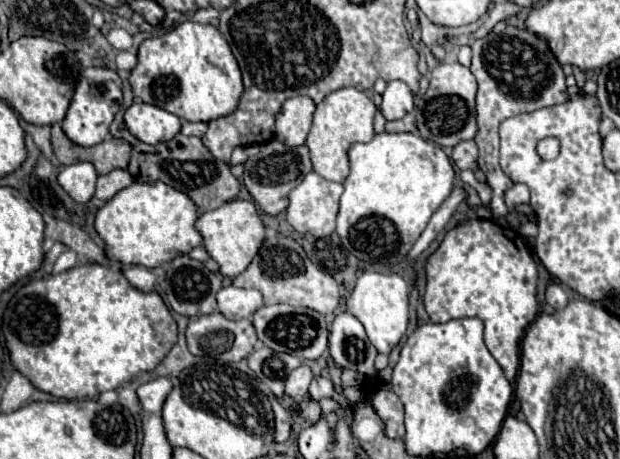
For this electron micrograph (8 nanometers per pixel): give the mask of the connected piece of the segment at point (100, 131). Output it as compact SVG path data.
M105 67L83 69L81 79L79 79L77 89L75 89L75 95L71 99L71 107L63 119L65 135L81 147L91 147L91 145L101 143L107 137L109 125L111 125L115 113L119 111L121 103L123 103L121 79L115 71L105 69Z

